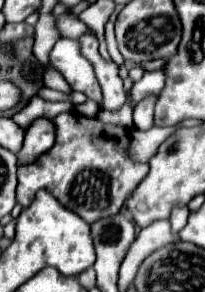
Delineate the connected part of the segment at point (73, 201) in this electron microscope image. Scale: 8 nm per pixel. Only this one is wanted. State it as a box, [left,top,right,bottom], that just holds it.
[17,112,147,224]

